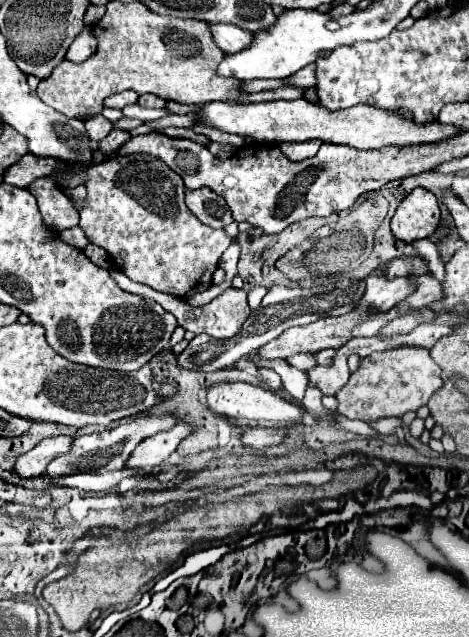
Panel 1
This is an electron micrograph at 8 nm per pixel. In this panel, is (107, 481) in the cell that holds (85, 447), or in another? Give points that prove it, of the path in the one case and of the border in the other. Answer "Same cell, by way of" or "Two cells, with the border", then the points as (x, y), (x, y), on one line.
Two cells, with the border (55, 480), (58, 480), (60, 477), (63, 476), (77, 475), (78, 473), (104, 474), (111, 473), (114, 471), (121, 471), (122, 469), (127, 468)

